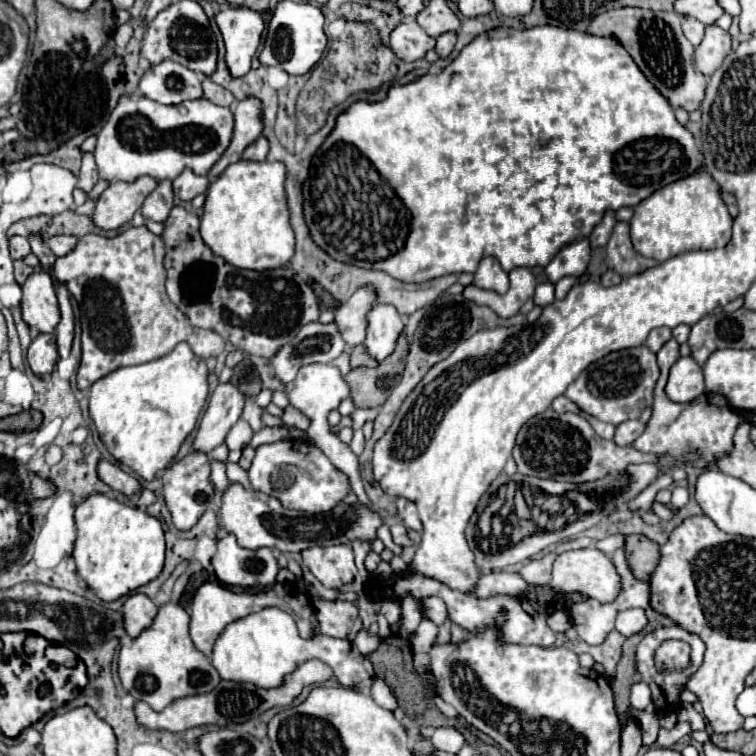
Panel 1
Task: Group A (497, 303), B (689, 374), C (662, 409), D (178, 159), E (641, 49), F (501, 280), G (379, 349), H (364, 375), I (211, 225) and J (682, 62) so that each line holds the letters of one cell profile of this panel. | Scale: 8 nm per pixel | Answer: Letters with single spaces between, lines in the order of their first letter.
A
B
C
D
E J
F
G
H
I

